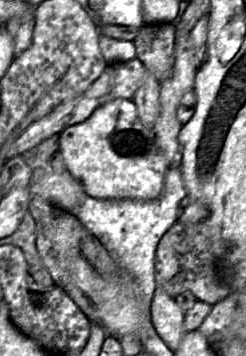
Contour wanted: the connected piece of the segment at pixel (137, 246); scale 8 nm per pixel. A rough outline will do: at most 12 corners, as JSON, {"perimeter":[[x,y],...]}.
{"perimeter":[[169,168],[154,200],[87,196],[76,216],[142,291],[151,313],[155,255],[188,196]]}

